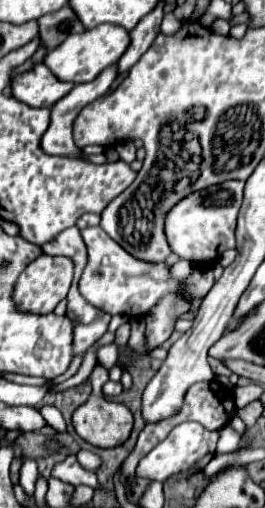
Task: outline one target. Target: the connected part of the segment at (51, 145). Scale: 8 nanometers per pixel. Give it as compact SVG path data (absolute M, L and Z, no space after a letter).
M107 66L107 70L103 70L103 74L99 74L99 78L95 78L95 82L85 82L85 84L77 84L65 98L61 98L53 108L51 108L51 124L41 140L41 148L51 154L51 156L67 156L67 158L83 158L87 162L93 162L93 164L105 164L107 158L105 154L95 154L95 156L85 156L83 150L79 150L73 142L73 136L71 136L71 126L73 126L73 118L79 114L79 110L83 106L87 106L91 100L97 100L99 96L103 96L109 86L113 84L113 80L117 78L115 74L115 66Z

